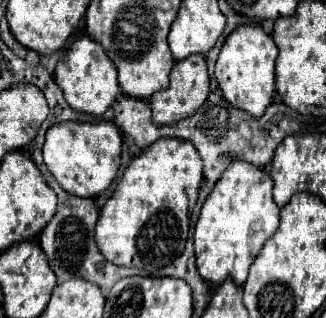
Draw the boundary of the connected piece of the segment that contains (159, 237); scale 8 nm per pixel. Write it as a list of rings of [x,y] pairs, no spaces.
[[[162,138],[152,146],[148,146],[140,156],[132,158],[114,194],[102,206],[96,224],[96,244],[104,254],[104,258],[110,264],[134,266],[140,270],[158,270],[172,264],[184,250],[190,228],[190,210],[196,204],[200,182],[202,182],[202,158],[188,140]]]

